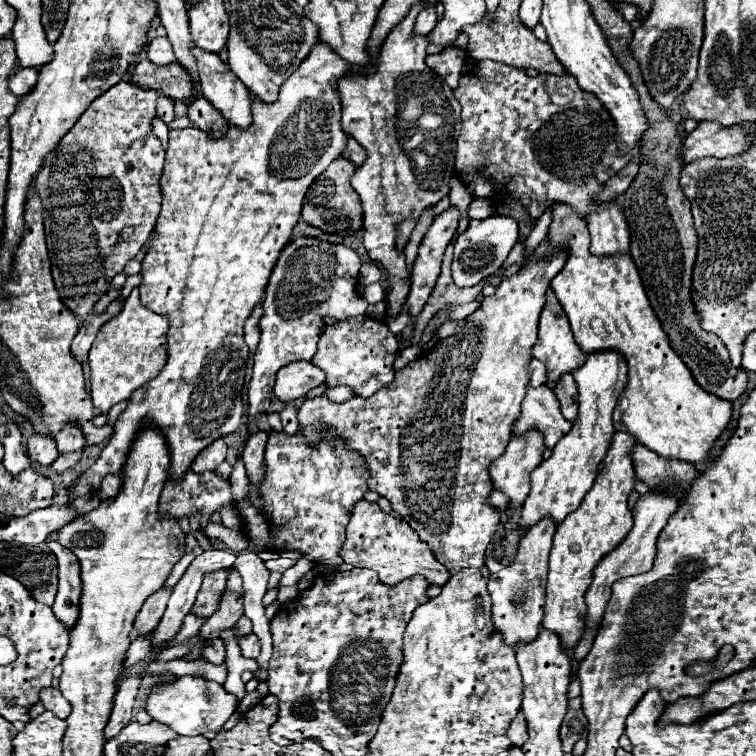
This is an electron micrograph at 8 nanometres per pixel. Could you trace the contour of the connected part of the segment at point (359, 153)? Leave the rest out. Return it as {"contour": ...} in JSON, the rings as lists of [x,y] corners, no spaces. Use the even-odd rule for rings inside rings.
{"contour":[[[354,138],[348,140],[348,146],[346,146],[346,150],[342,152],[342,156],[344,156],[346,160],[354,162],[356,166],[360,166],[360,164],[366,160],[366,152],[364,152],[364,148],[362,148]]]}

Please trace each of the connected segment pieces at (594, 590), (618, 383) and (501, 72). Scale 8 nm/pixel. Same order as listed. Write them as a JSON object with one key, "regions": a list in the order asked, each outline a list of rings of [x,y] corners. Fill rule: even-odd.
{"regions":[[[[644,494],[640,496],[640,500],[636,502],[636,506],[632,508],[632,516],[634,516],[634,526],[632,530],[628,532],[628,536],[612,550],[608,552],[600,562],[598,566],[594,568],[594,578],[592,578],[592,584],[590,588],[586,590],[584,594],[584,600],[586,600],[586,630],[582,634],[582,638],[578,640],[578,644],[574,646],[572,650],[572,658],[574,660],[582,660],[586,658],[586,654],[590,652],[592,648],[592,642],[594,642],[594,636],[600,628],[600,622],[602,622],[602,616],[604,616],[604,610],[606,610],[606,604],[608,604],[608,598],[610,598],[610,588],[616,580],[622,580],[622,578],[628,578],[628,576],[638,576],[642,572],[648,572],[652,568],[652,562],[654,562],[654,556],[656,556],[656,538],[658,534],[662,532],[662,528],[666,526],[668,518],[678,510],[678,500],[676,496],[664,496],[664,494]]],[[[600,350],[588,354],[582,368],[572,372],[578,384],[578,416],[572,422],[572,430],[564,434],[552,450],[552,456],[544,460],[530,476],[530,494],[522,506],[518,526],[530,528],[540,518],[552,516],[556,524],[560,524],[570,512],[574,512],[588,488],[592,488],[594,478],[598,474],[598,464],[604,460],[614,426],[612,426],[612,410],[620,392],[624,390],[626,378],[626,358],[616,350]]],[[[482,60],[472,74],[464,74],[460,78],[454,96],[462,106],[462,130],[456,140],[456,172],[472,196],[490,198],[490,194],[494,192],[508,190],[522,200],[532,218],[540,218],[546,206],[550,206],[552,202],[572,204],[576,210],[586,214],[592,238],[592,254],[608,256],[616,252],[628,252],[630,234],[622,210],[614,200],[610,200],[608,204],[600,204],[600,200],[596,200],[596,192],[600,192],[600,188],[604,188],[604,184],[616,172],[620,172],[628,162],[634,160],[634,156],[638,156],[640,144],[636,144],[626,154],[620,152],[616,144],[616,124],[610,112],[604,108],[604,104],[600,104],[596,96],[584,92],[576,84],[574,76],[528,76],[522,68]]]]}

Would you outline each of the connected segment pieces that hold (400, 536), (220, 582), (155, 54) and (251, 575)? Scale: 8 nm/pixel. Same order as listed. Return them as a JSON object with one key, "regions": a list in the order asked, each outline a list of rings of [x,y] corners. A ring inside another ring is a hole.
{"regions":[[[[360,500],[350,516],[346,526],[346,542],[340,550],[340,556],[346,564],[354,568],[372,568],[378,572],[380,582],[394,586],[408,576],[424,576],[428,584],[442,586],[448,580],[448,570],[434,558],[430,548],[418,538],[414,528],[400,516],[380,510],[376,502]]],[[[218,570],[214,574],[206,574],[202,588],[198,592],[198,598],[192,606],[192,612],[196,616],[202,616],[202,618],[212,616],[218,610],[218,604],[220,604],[222,592],[224,592],[224,584],[226,584],[226,572],[224,570]]],[[[154,38],[148,44],[148,60],[154,64],[160,64],[160,66],[172,64],[176,60],[176,56],[174,56],[170,40],[168,38]]],[[[254,552],[236,558],[234,568],[240,572],[244,580],[244,614],[252,620],[254,624],[252,632],[256,632],[256,636],[262,642],[262,654],[258,656],[258,662],[262,664],[262,668],[268,668],[268,660],[272,656],[272,638],[268,620],[264,616],[262,596],[266,592],[270,572],[264,568],[264,562]]]]}

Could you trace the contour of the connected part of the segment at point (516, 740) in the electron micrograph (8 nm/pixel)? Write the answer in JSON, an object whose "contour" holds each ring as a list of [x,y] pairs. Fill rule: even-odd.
{"contour":[[[518,712],[518,716],[512,720],[506,736],[508,736],[508,740],[512,742],[512,746],[522,746],[522,744],[528,740],[528,730],[526,730],[522,712]]]}

